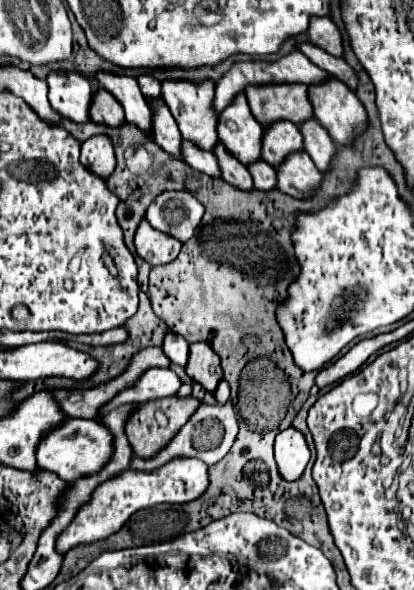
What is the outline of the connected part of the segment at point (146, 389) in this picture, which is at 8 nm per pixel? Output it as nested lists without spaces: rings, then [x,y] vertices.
[[[150,369],[148,373],[144,373],[144,377],[140,377],[140,381],[132,389],[126,389],[124,393],[120,393],[120,397],[116,397],[116,401],[104,405],[100,413],[108,413],[116,405],[124,405],[124,403],[146,403],[154,399],[172,397],[178,393],[180,385],[182,381],[172,369]]]

